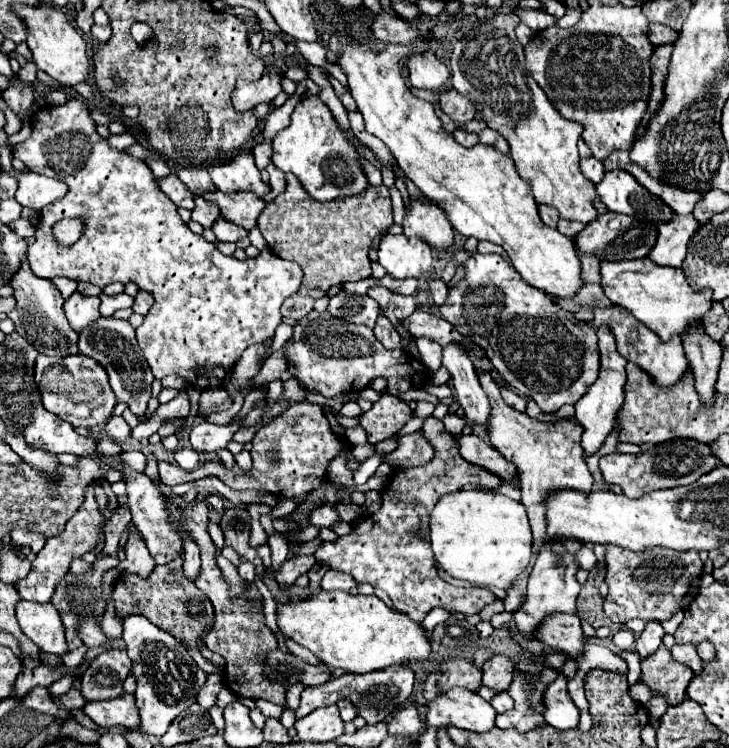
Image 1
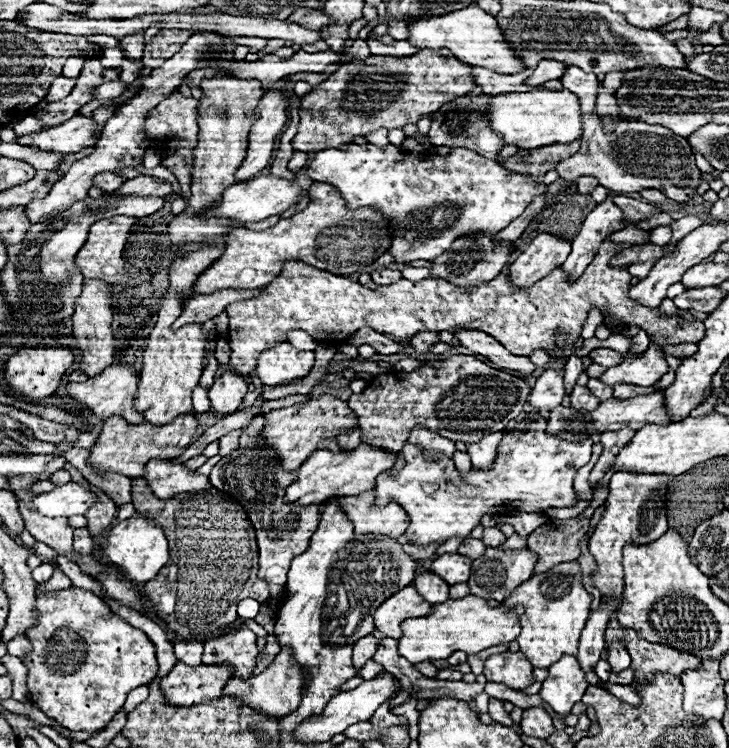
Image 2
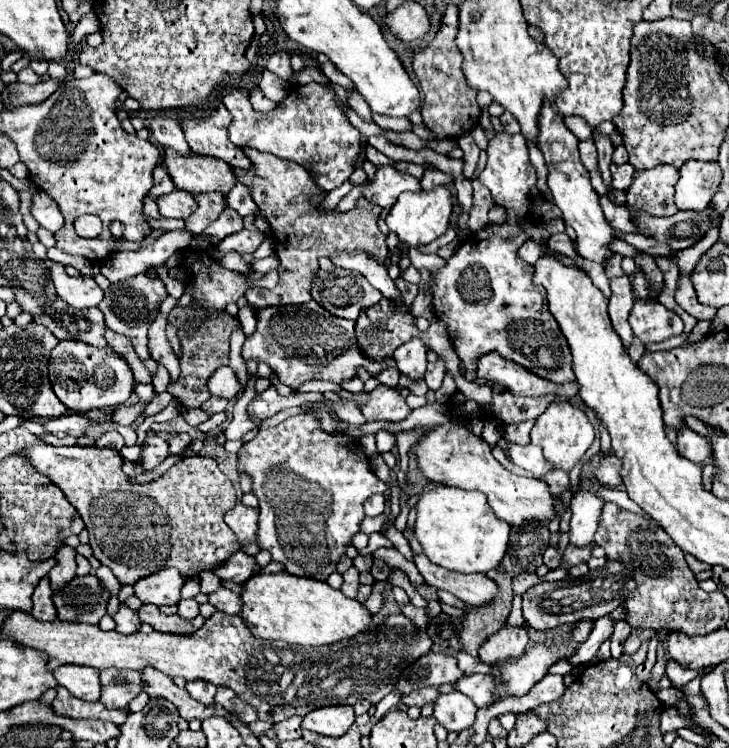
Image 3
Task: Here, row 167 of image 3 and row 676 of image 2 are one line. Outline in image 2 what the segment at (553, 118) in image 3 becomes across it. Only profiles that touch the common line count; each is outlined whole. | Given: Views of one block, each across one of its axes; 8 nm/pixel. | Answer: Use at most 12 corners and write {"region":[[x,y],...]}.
{"region":[[576,656],[548,668],[540,698],[570,714],[588,682]]}

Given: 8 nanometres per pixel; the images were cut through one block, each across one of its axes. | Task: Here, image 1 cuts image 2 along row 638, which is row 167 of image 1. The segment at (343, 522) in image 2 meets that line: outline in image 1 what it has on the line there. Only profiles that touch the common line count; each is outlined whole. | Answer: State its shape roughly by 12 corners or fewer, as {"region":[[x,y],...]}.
{"region":[[318,96],[272,138],[272,164],[322,202],[368,188]]}

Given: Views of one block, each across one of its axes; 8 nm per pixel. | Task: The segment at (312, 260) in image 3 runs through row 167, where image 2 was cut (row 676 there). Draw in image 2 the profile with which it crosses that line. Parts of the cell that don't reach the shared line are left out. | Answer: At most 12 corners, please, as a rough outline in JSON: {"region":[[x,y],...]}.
{"region":[[282,650],[264,672],[228,680],[222,696],[282,718],[304,676]]}

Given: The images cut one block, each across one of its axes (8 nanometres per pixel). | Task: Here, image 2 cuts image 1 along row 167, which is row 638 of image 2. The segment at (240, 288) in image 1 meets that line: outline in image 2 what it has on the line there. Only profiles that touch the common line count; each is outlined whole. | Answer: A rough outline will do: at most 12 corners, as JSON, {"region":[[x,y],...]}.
{"region":[[92,592],[36,598],[30,700],[100,730],[158,674],[142,630]]}

